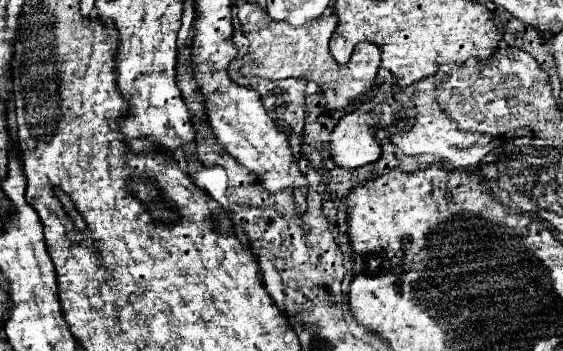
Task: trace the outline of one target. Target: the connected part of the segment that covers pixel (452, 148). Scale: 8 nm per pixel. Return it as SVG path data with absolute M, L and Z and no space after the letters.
M433 77L429 79L423 79L415 85L415 91L413 91L413 103L415 103L415 111L417 111L417 117L415 117L415 123L409 131L403 131L403 133L395 133L391 135L391 143L395 147L399 147L405 155L411 155L411 157L419 157L419 155L433 155L437 157L443 165L447 165L449 169L471 169L473 165L477 165L489 151L495 149L495 143L493 143L493 137L489 135L481 135L481 133L465 133L465 131L459 131L457 125L453 125L453 121L449 121L439 105L435 103L435 81Z

